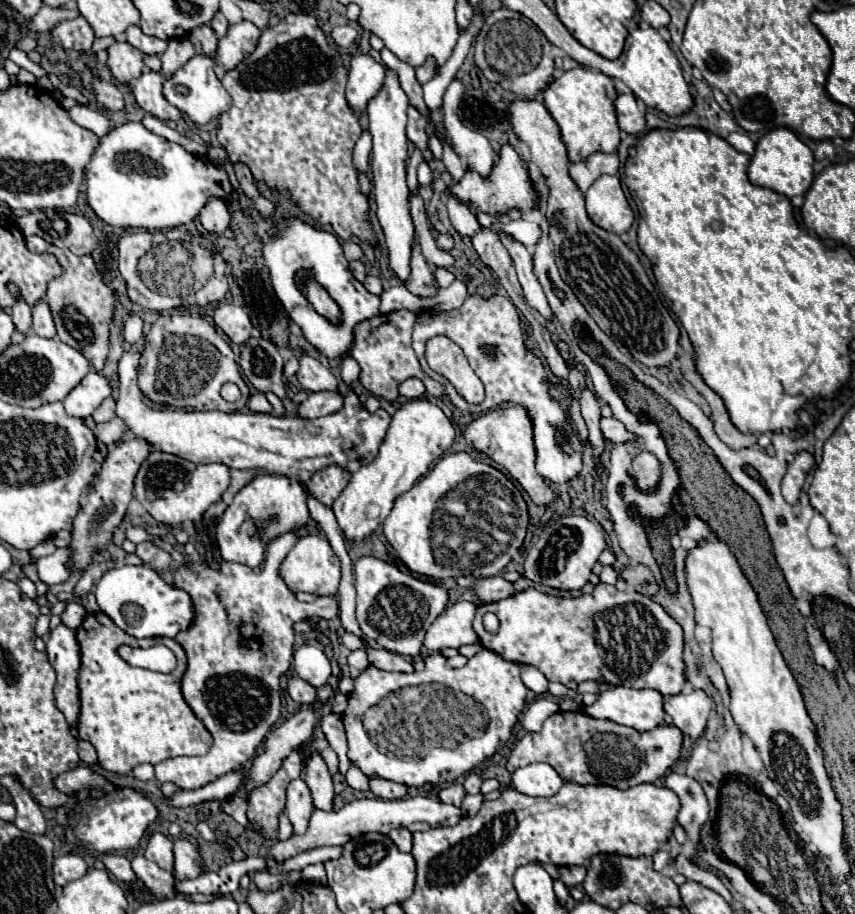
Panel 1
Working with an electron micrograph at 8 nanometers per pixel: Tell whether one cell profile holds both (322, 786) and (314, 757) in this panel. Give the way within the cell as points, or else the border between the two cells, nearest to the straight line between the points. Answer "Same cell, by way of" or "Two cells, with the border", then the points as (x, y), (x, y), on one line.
Same cell, by way of (325, 781)

